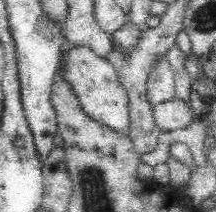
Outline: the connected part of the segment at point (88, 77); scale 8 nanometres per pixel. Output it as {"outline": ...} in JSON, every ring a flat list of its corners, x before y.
{"outline":[[67,44,67,49,68,53,64,57,66,62,64,76,71,83,84,111,102,126,121,134,126,133,130,127,129,99,116,69,108,59,100,58,88,47,72,47]]}

